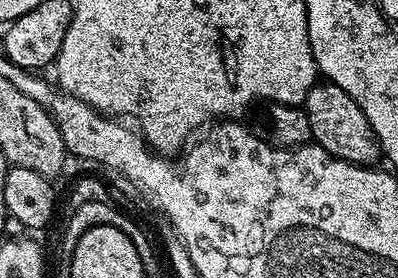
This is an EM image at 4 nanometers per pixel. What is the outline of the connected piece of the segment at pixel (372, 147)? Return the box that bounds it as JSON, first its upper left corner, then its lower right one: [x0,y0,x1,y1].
[303,81,382,167]

